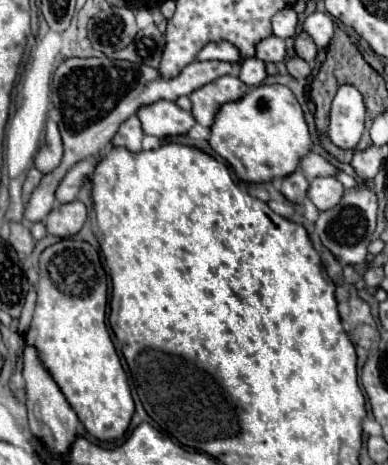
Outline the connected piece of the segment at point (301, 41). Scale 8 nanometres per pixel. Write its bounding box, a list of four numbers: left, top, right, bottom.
[294,33,316,63]

